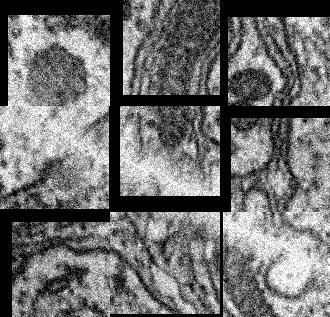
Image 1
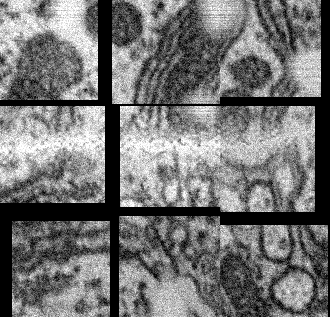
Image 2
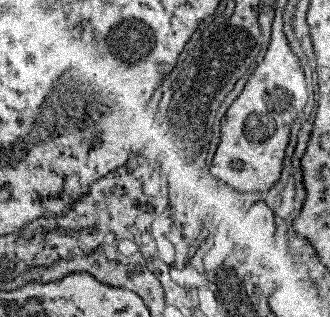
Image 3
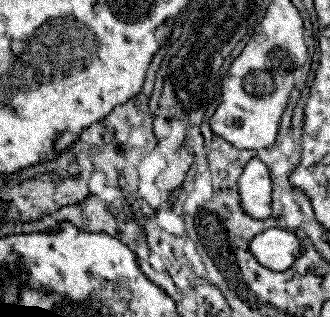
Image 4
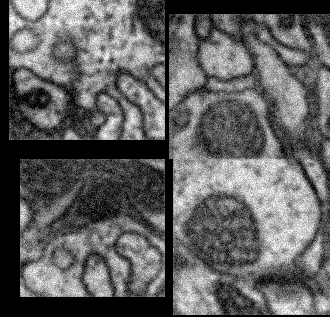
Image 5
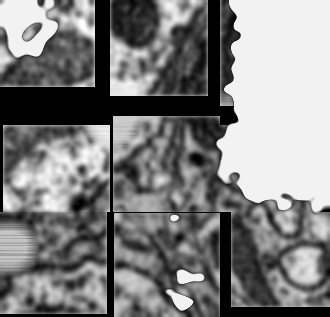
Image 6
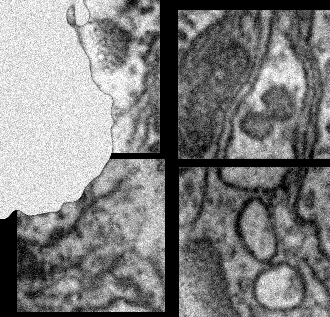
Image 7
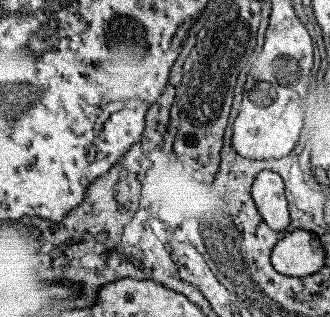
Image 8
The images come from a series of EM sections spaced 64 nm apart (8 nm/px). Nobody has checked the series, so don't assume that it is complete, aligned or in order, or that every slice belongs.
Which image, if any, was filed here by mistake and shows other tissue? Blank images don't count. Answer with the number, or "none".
5

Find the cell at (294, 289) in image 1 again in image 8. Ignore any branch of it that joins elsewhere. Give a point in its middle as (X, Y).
(299, 254)

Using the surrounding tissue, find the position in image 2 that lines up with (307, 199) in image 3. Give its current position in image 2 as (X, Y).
(308, 176)

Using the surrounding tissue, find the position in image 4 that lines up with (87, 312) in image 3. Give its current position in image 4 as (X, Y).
(68, 256)

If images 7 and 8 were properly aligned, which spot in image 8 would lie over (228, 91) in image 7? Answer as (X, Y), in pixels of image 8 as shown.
(230, 62)

